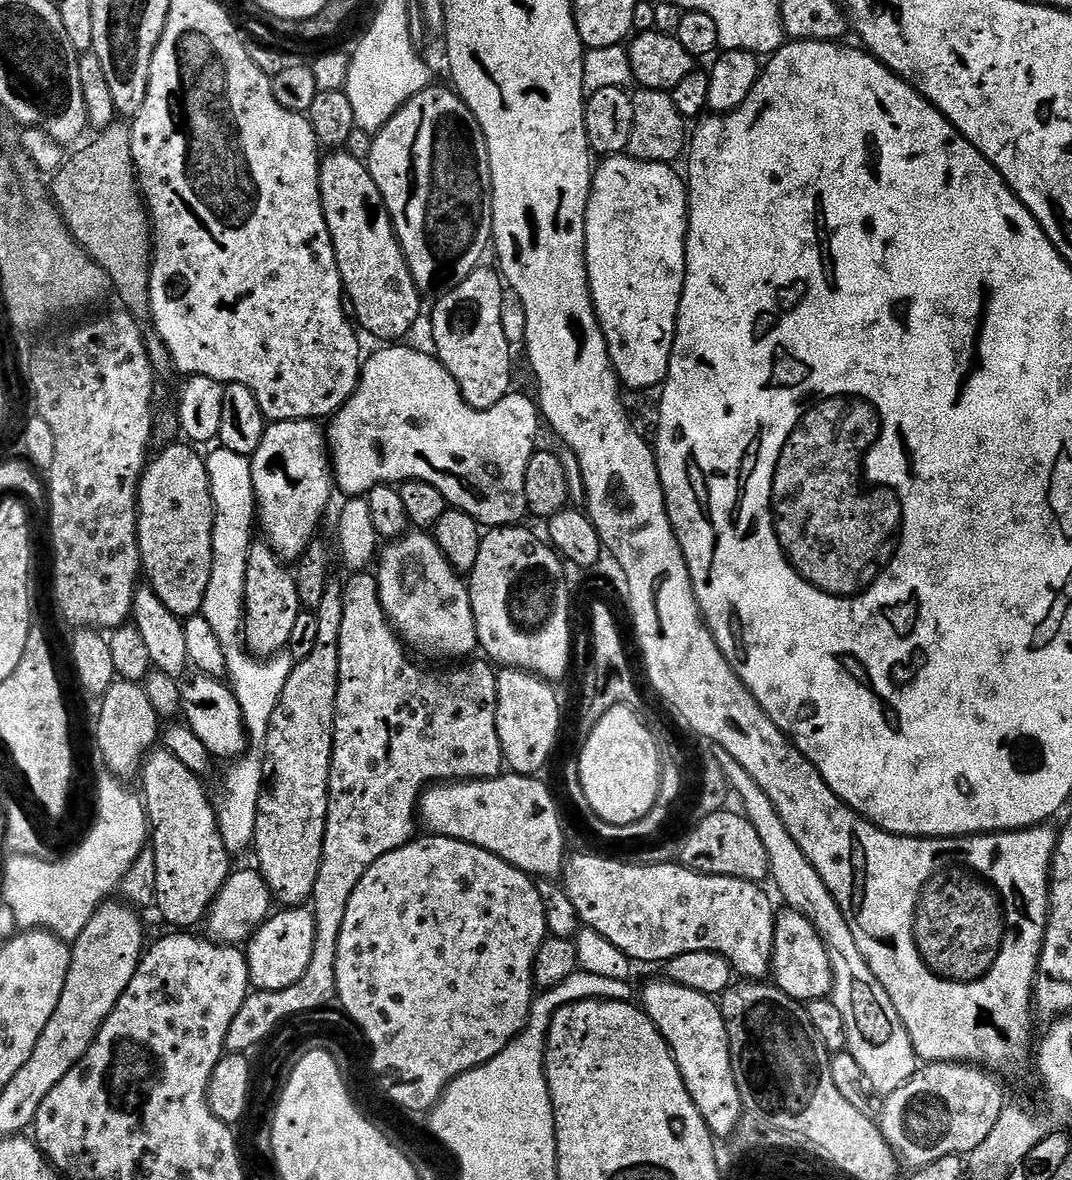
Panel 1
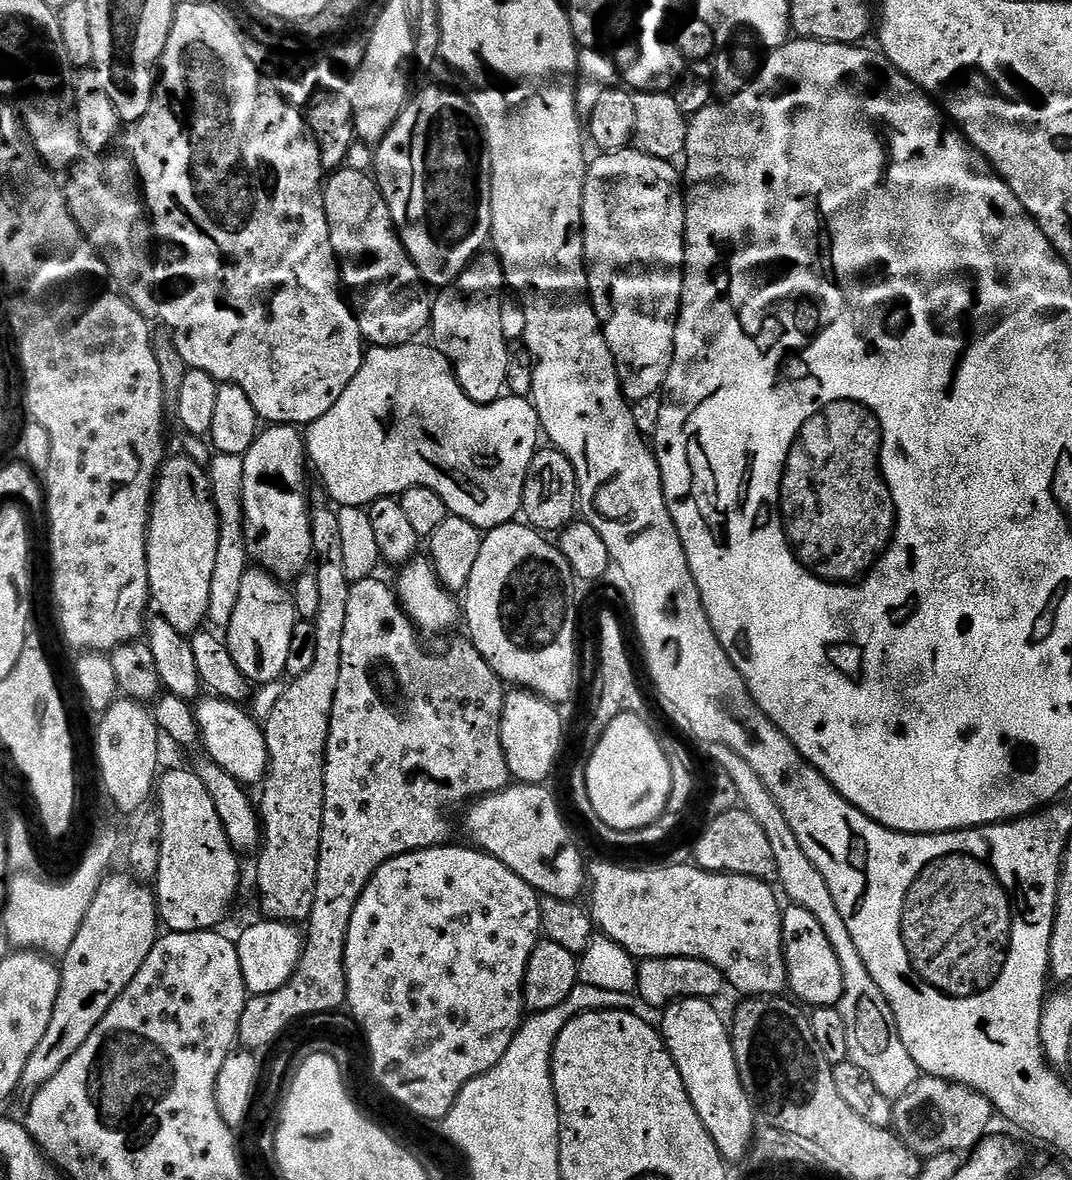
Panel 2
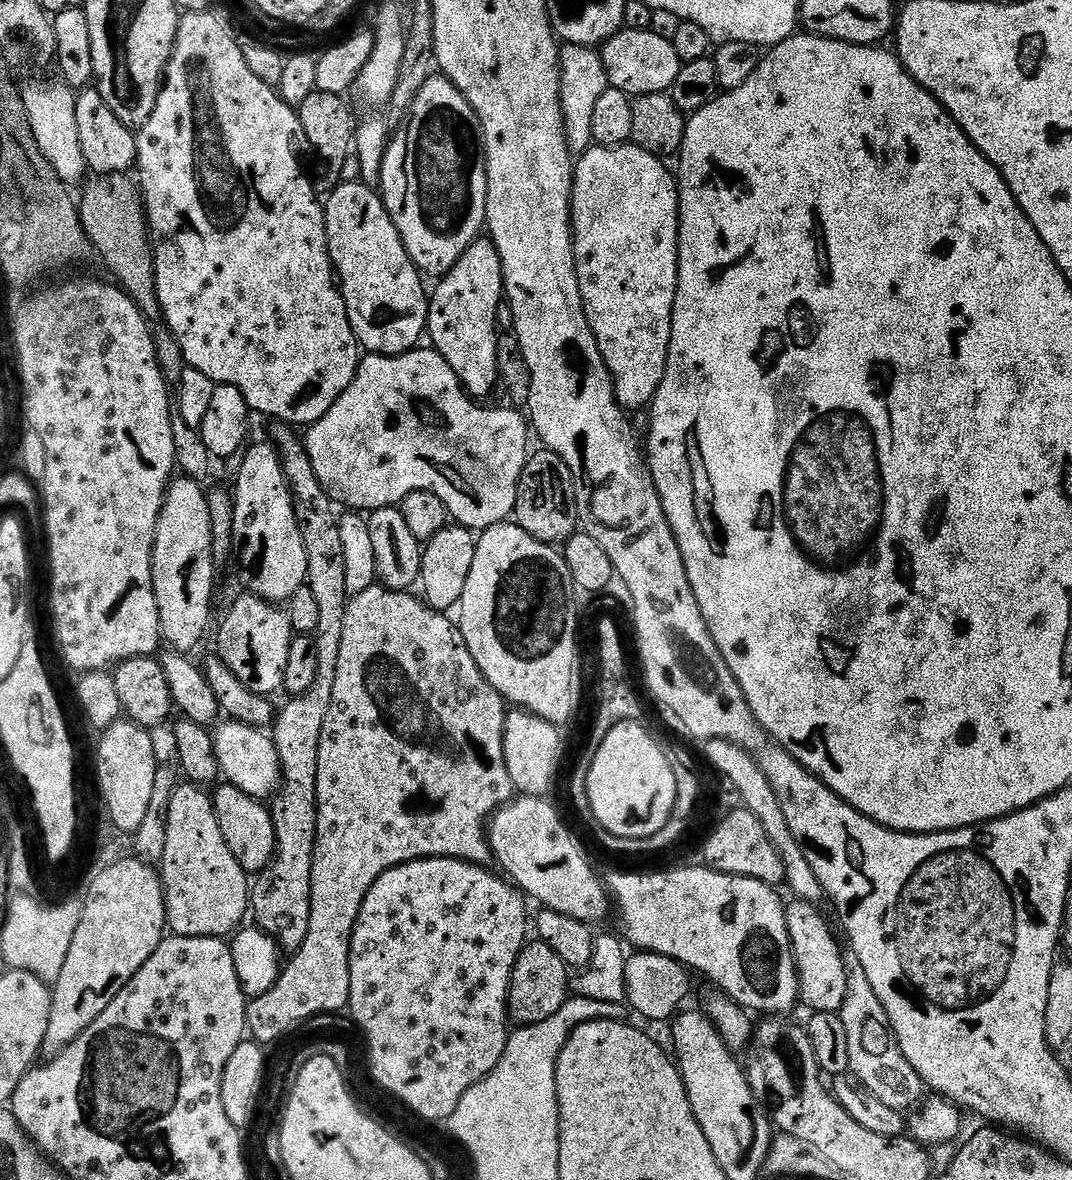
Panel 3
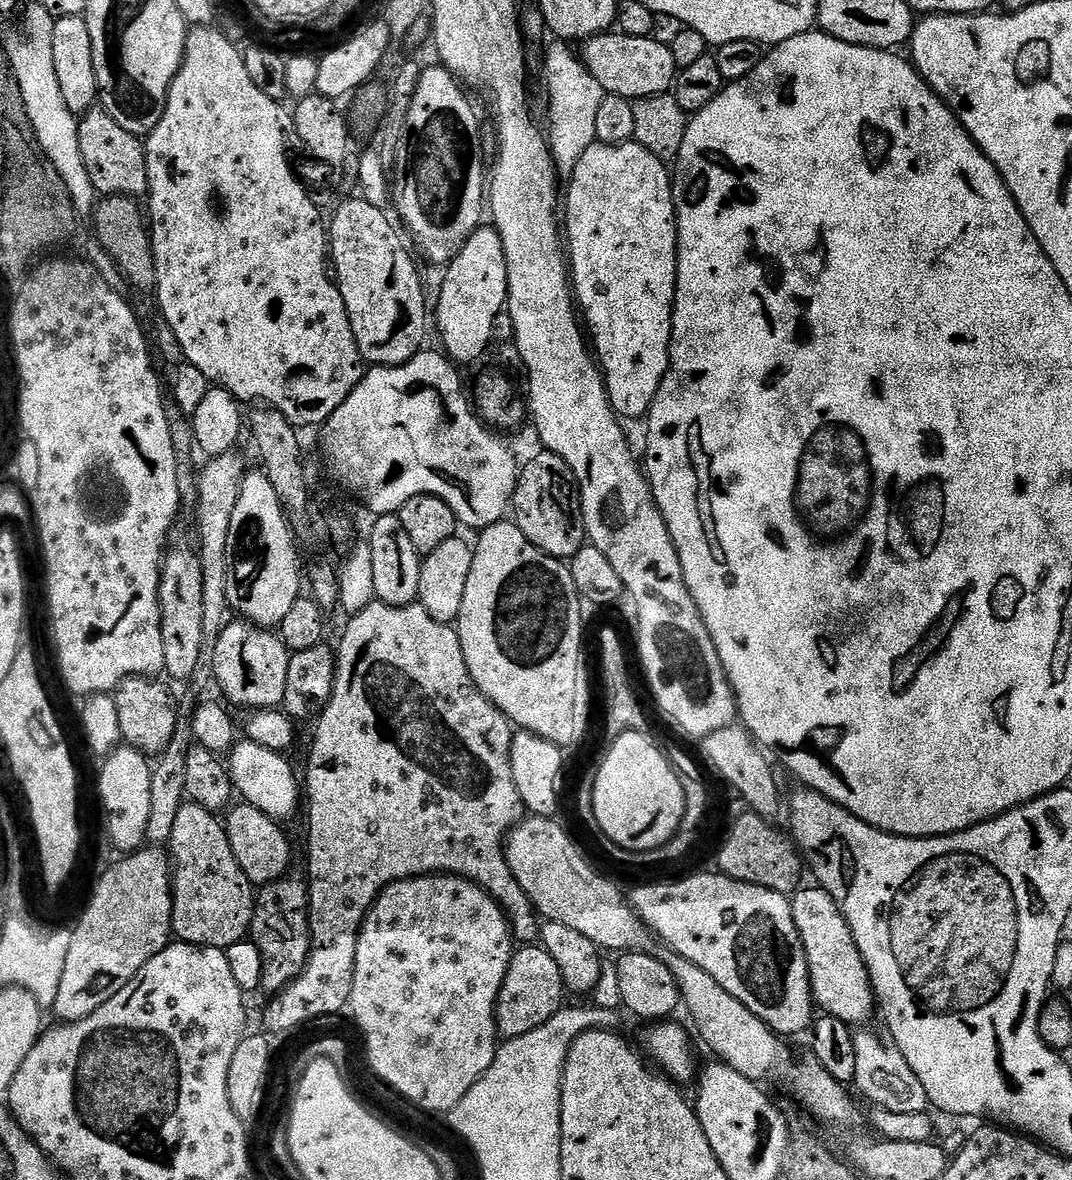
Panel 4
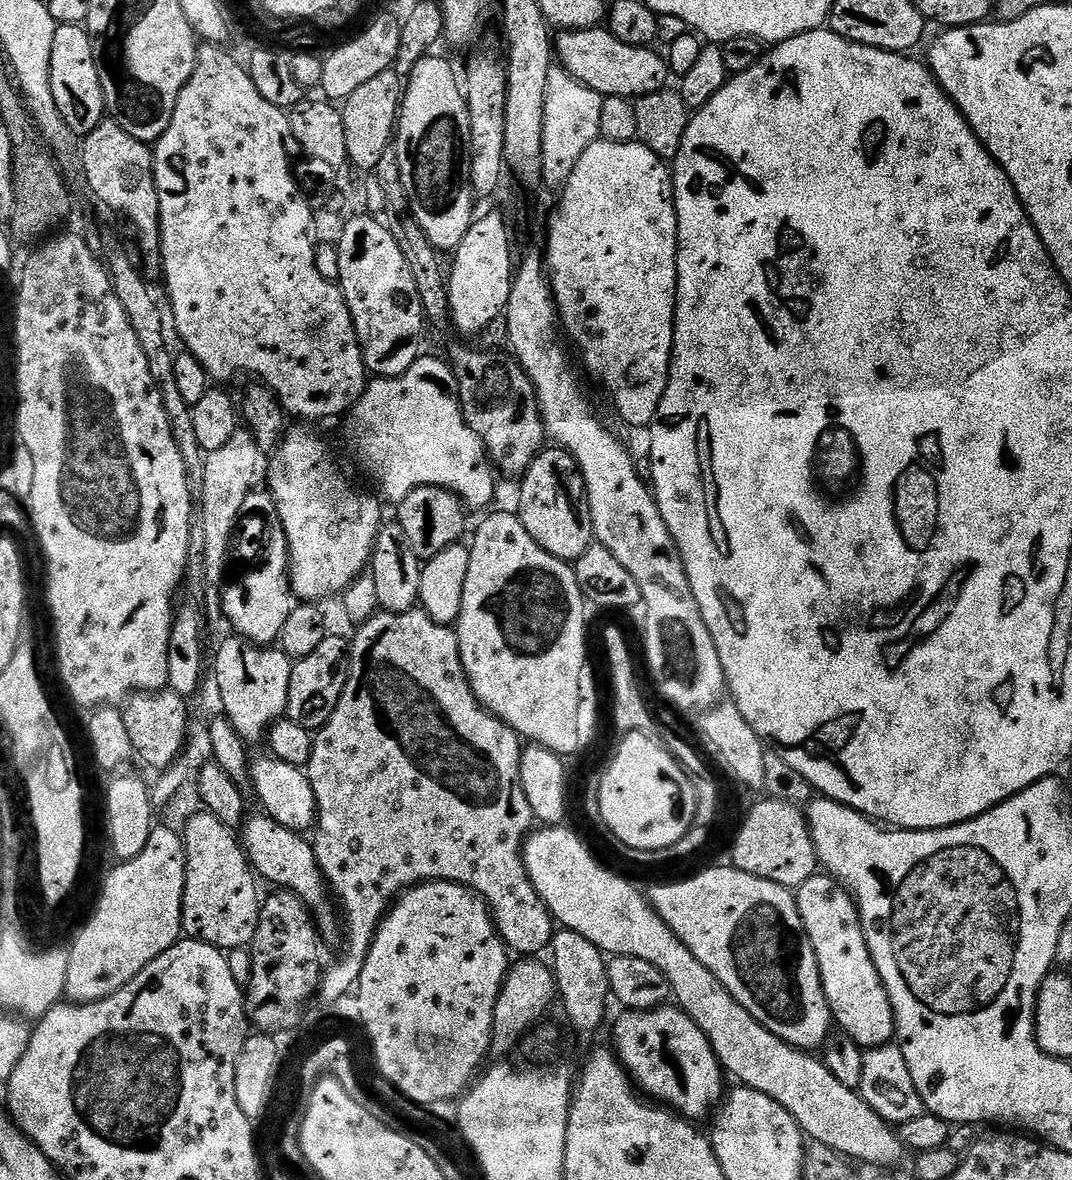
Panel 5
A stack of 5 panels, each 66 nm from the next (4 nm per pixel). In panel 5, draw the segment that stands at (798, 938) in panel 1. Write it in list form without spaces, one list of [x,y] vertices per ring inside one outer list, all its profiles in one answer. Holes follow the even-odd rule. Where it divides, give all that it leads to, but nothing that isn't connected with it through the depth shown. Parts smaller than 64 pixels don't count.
[[[817,874],[810,877],[802,887],[795,889],[794,895],[798,914],[804,927],[804,934],[816,952],[816,962],[820,971],[820,980],[824,983],[826,1002],[832,1011],[832,1019],[838,1025],[839,1031],[864,1050],[891,1045],[896,1034],[896,1019],[892,1014],[892,1007],[884,990],[884,984],[880,981],[880,975],[866,946],[864,932],[860,929],[860,917],[855,902],[827,874]]]

